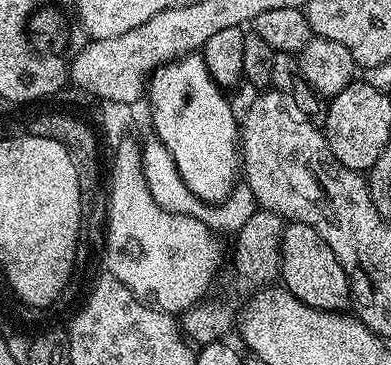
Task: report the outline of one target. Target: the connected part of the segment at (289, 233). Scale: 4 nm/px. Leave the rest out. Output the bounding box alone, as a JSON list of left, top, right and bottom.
[279,221,351,311]

